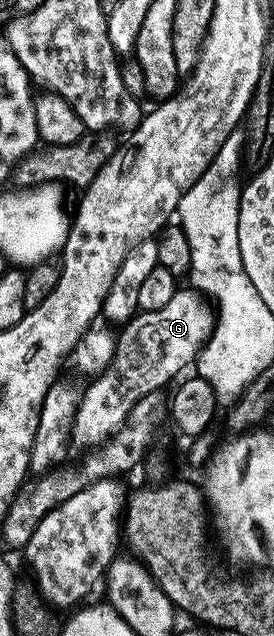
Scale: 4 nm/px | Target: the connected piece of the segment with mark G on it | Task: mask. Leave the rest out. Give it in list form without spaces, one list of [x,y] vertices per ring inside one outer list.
[[[176,289],[173,300],[169,300],[165,308],[142,311],[118,331],[111,363],[92,381],[95,383],[87,392],[82,393],[79,405],[75,407],[69,435],[72,443],[95,448],[106,442],[122,428],[133,404],[137,404],[141,396],[162,391],[166,382],[174,383],[184,373],[182,370],[194,363],[200,348],[211,336],[215,314],[194,289],[186,289]]]

